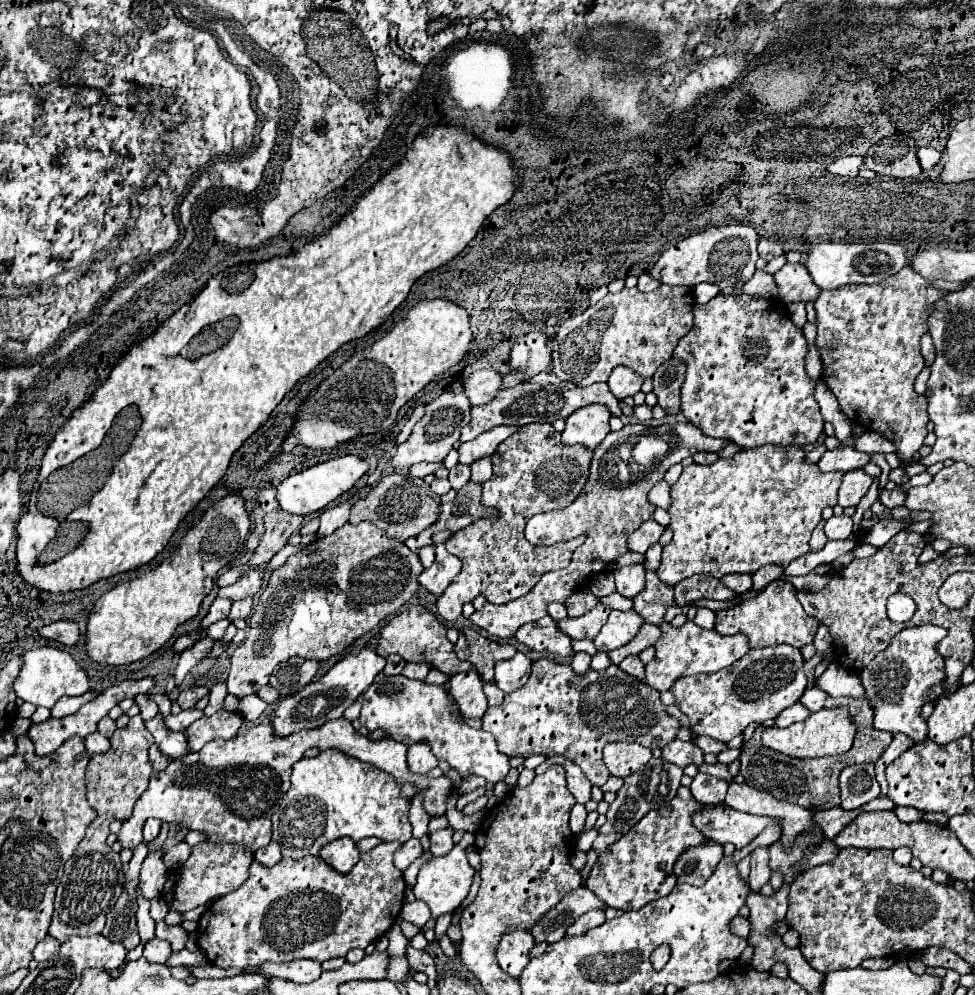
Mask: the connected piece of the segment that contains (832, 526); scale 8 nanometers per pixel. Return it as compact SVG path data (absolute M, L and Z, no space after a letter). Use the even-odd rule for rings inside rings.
M840 515L840 517L830 517L824 525L824 533L828 539L848 539L852 535L852 517Z

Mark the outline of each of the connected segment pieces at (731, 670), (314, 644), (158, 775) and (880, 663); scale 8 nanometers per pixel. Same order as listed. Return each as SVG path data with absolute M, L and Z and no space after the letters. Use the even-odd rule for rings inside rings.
M770 645L762 649L750 649L748 655L738 659L732 667L726 667L718 673L706 673L706 675L692 675L692 677L680 677L672 685L672 693L676 697L676 707L690 719L692 731L696 735L708 735L720 741L730 741L732 737L740 735L748 723L752 721L768 721L776 719L786 707L794 705L800 695L806 689L806 675L804 675L804 659L800 649L792 645Z
M362 521L358 525L344 523L332 535L318 537L296 555L292 555L280 569L276 569L262 593L252 617L248 619L248 631L242 645L232 653L232 667L226 679L228 693L238 699L258 693L270 679L272 669L288 657L306 657L314 661L324 661L340 655L352 641L372 631L382 619L396 613L406 605L420 589L418 575L424 571L420 557L396 539L390 539L386 531L376 529L374 523Z
M340 717L336 721L328 721L328 723L324 723L322 727L316 727L316 729L296 731L296 733L286 735L286 737L276 735L272 731L270 723L260 723L260 725L248 729L246 733L242 733L242 735L238 735L234 739L228 739L228 741L216 739L216 741L204 745L198 753L188 753L182 759L174 759L164 771L154 771L152 779L150 779L150 785L148 785L148 791L138 799L132 817L124 821L124 825L122 825L120 833L118 833L118 843L122 845L122 849L138 847L144 841L142 839L144 821L148 817L156 817L162 822L182 824L184 827L188 827L190 831L200 831L200 833L204 833L208 837L208 843L242 845L248 851L256 851L260 847L266 847L270 843L270 837L272 837L272 823L270 823L272 807L290 789L290 771L292 771L294 761L300 761L304 757L304 751L312 749L312 747L316 747L320 751L324 751L324 749L342 751L342 753L352 755L352 757L356 757L356 759L360 759L364 763L380 767L382 771L388 771L390 775L396 777L398 783L416 783L418 789L424 791L424 809L426 809L428 815L444 815L444 811L446 811L446 797L448 797L448 793L452 789L450 779L448 777L430 779L430 777L424 777L424 775L412 775L408 771L408 765L406 765L406 745L404 743L392 741L388 737L384 737L380 741L370 741L368 737L360 735L352 727L352 723L348 719L344 719L344 717Z
M920 625L904 629L892 639L890 647L876 655L876 659L860 673L868 701L874 707L874 727L878 729L878 717L882 717L882 729L890 733L904 733L914 743L922 743L928 735L926 721L920 717L922 705L934 701L944 693L940 685L944 681L944 657L938 653L938 643L946 637L946 631L936 625Z

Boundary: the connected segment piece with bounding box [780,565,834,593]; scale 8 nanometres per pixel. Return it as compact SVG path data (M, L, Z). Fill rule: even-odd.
M818 565L814 571L810 571L810 573L804 575L804 577L786 577L786 575L782 575L780 579L792 581L794 587L796 587L798 591L804 591L804 593L816 593L816 591L824 589L824 587L830 583L832 571L834 571L832 565Z

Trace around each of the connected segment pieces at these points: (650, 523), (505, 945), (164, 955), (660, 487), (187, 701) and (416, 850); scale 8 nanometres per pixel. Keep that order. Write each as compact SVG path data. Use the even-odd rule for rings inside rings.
M648 519L644 525L640 525L628 539L628 547L630 551L636 551L636 553L646 553L646 549L650 545L654 545L660 535L664 533L664 527L658 525L654 519Z
M528 931L508 933L500 939L496 961L512 977L520 977L524 967L530 963L530 949L534 947L534 937Z
M152 939L144 945L144 957L148 961L154 961L154 963L166 963L166 959L172 955L172 949L168 947L166 941L160 941L160 939Z
M662 479L662 481L656 483L656 485L652 487L652 491L648 493L648 501L650 501L652 505L656 505L656 507L668 509L672 503L670 492L671 486Z
M188 687L178 695L178 703L182 709L192 709L196 705L196 701L208 693L210 693L208 687Z
M412 837L410 841L406 841L404 845L402 845L402 849L400 849L400 853L398 853L398 857L400 857L400 861L404 859L404 861L408 861L408 863L412 863L414 859L418 859L420 855L422 855L422 845L420 845L420 841L416 839L416 837Z

